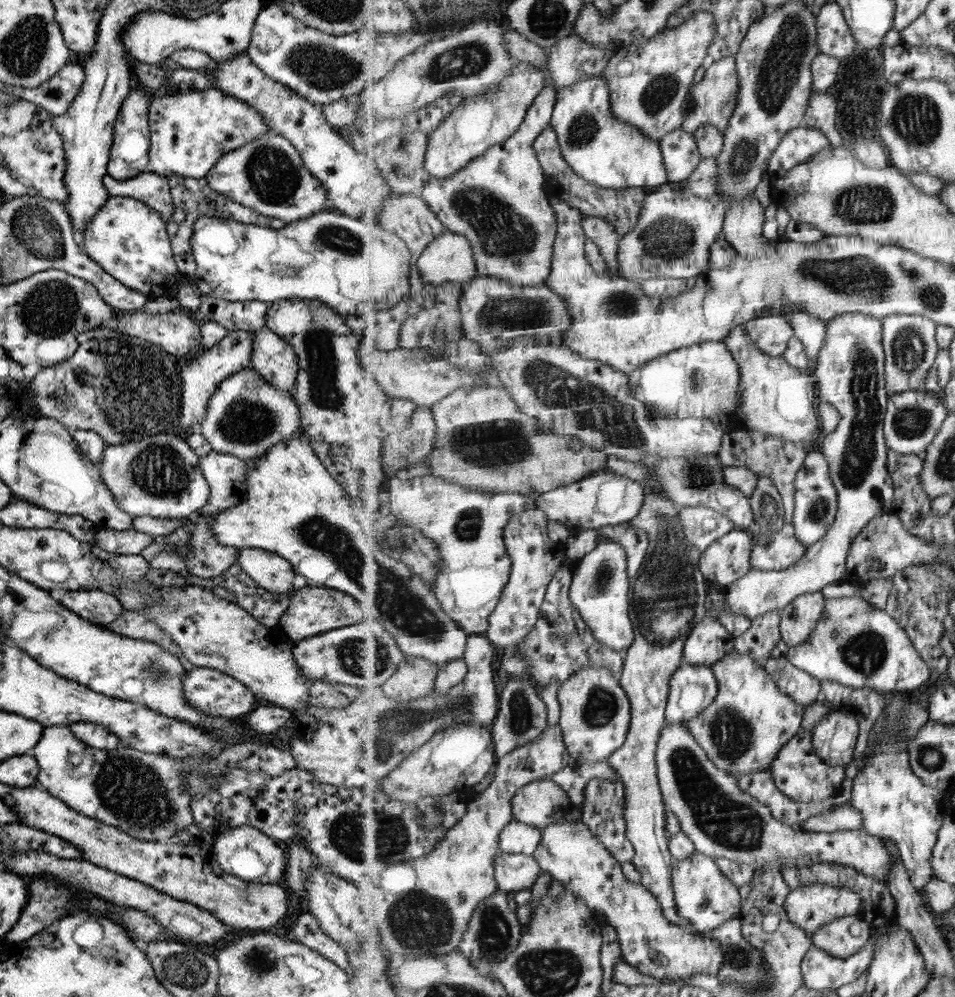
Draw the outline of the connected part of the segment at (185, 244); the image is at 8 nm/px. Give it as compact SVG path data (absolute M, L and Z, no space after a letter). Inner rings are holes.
M170 174L166 176L167 183L169 183L169 194L171 195L171 202L173 207L172 215L166 220L166 233L170 240L170 247L176 264L177 270L183 274L185 280L194 278L195 263L192 257L192 250L190 247L190 234L193 221L200 216L214 216L220 219L231 219L243 224L254 224L257 226L264 226L267 228L281 228L285 226L285 222L279 219L272 219L251 210L250 208L241 206L232 200L226 199L224 196L217 194L211 190L205 181L205 178L187 180L183 176L173 176Z

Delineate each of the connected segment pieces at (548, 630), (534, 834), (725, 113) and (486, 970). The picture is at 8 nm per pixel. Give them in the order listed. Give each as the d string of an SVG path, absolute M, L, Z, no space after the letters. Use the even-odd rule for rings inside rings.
M571 564L560 568L546 592L536 627L516 646L525 661L529 661L530 674L542 688L551 686L554 680L562 684L580 668L587 666L601 665L608 668L617 680L620 680L624 671L624 654L609 648L594 635L580 609L571 600L570 587L573 577L574 569Z
M513 820L500 834L499 850L505 854L532 856L543 838L543 829Z
M727 57L715 61L705 71L703 79L691 87L691 94L686 106L686 117L681 128L694 134L701 125L713 125L725 131L736 111L740 93L740 73L737 68L737 58Z
M498 890L479 904L473 919L469 922L469 929L463 935L459 948L468 957L470 963L476 967L477 972L493 979L497 979L494 973L495 965L507 960L510 952L519 946L524 934L524 926L519 923L519 917L516 913L517 908L506 895L505 892Z

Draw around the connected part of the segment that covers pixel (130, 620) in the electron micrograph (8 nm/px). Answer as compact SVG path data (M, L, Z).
M126 610L120 614L113 622L104 626L107 630L115 634L128 636L135 640L148 640L160 646L165 652L170 652L173 656L179 659L181 667L189 671L192 665L189 660L185 660L181 649L171 642L169 635L165 631L161 631L154 622L147 620L142 613Z

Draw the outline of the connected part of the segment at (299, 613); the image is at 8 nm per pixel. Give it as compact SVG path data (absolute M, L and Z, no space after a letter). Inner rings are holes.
M306 584L298 590L291 591L289 606L280 616L277 627L283 630L284 638L295 642L334 628L358 623L362 620L361 616L363 613L358 602L348 594L343 594L334 588Z

